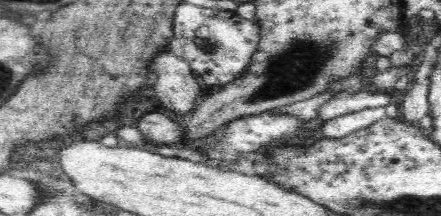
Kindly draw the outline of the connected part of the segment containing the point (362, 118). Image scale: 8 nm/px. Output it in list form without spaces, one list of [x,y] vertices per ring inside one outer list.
[[[390,104],[388,107],[385,106],[381,109],[362,109],[362,111],[346,113],[346,115],[325,121],[322,131],[327,138],[344,137],[368,127],[377,121],[386,118],[396,118],[399,116],[399,112],[400,106],[395,104]]]

